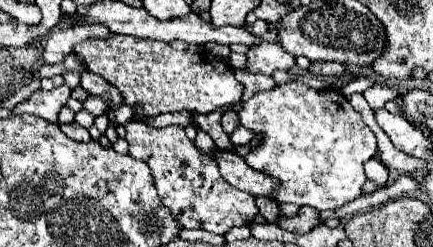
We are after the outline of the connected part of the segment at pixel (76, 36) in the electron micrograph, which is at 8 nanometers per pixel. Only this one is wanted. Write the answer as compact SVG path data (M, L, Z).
M73 25L69 29L49 31L47 43L43 47L43 61L47 65L61 63L71 53L73 45L91 37L109 37L109 29L103 25Z

